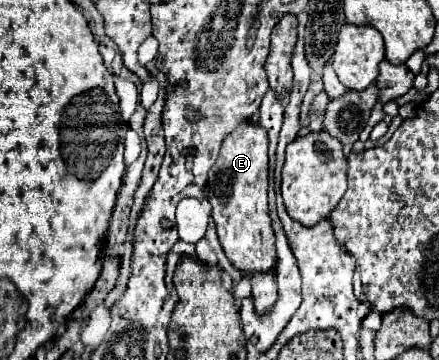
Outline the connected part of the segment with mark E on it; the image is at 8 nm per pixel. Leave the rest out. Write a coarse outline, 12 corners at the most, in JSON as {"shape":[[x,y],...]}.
{"shape":[[242,122],[208,172],[220,244],[244,274],[276,268],[268,136]]}

